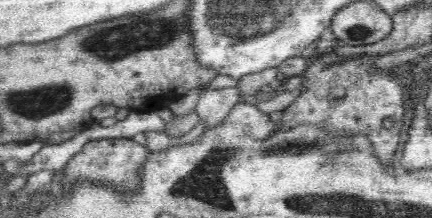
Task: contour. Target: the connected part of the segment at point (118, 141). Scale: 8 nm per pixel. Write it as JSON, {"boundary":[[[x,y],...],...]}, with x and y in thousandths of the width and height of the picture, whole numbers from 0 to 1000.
{"boundary":[[[262,633],[213,642],[192,670],[183,706],[171,706],[153,743],[146,789],[146,844],[160,844],[160,826],[188,826],[188,807],[227,830],[250,830],[266,853],[308,862],[319,844],[319,775],[329,771],[329,734],[336,734],[340,670],[313,656],[306,638]]]}

